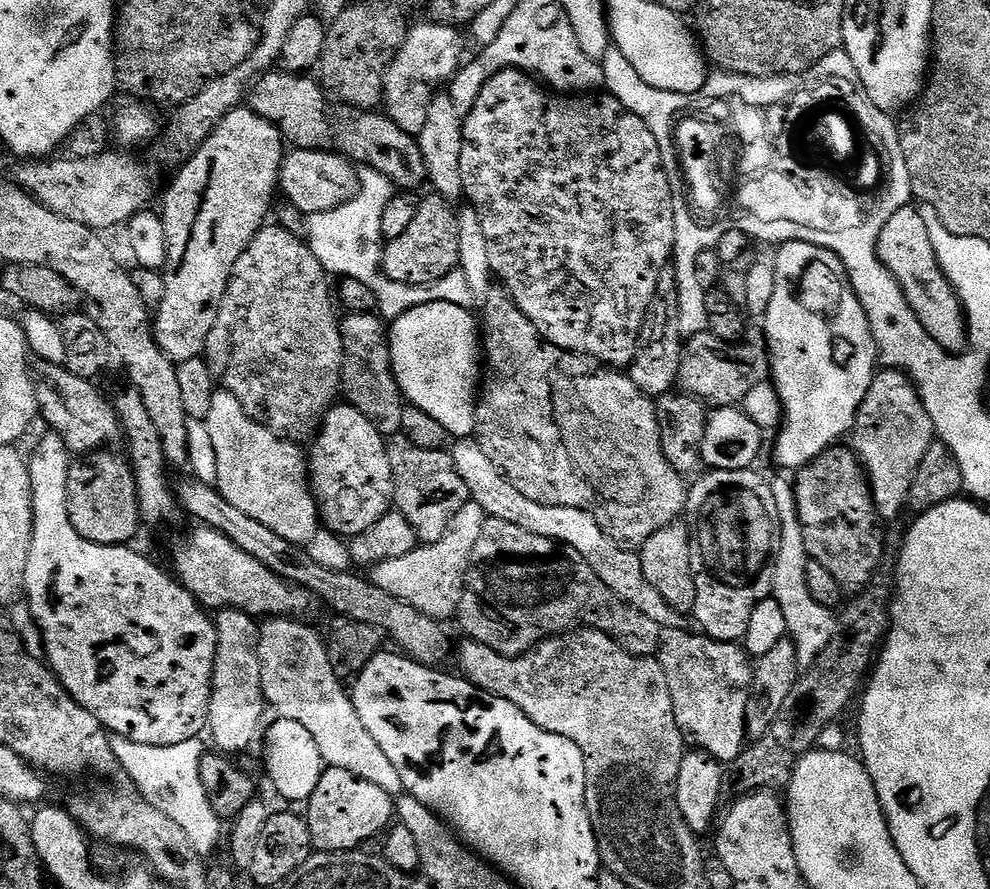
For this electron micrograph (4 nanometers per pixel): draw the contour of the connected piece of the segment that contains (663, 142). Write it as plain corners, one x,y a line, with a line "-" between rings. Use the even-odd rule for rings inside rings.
615,46
609,48
602,63
607,91
611,95
617,96
622,102
622,106
626,106
634,114
638,114
638,118
642,118
642,122
646,122
646,126
650,126
650,134
654,134
654,138
658,138
658,146
662,150
662,162
674,198
674,230
676,231
674,267
677,278
678,330
684,338
697,336
700,332
708,331
708,311
704,297
706,289
698,286
694,274
694,262
698,262
698,254
702,254
707,248
715,248
719,241
716,236
712,236
712,229
696,228
692,209
684,205
685,196
682,194
682,188
678,181
678,166
676,159
672,157
670,136
673,111
686,106
690,102
690,98
686,94
663,92
660,89
655,89
654,86
648,86
639,76
637,70
634,70
630,62
626,60
626,55
622,54

